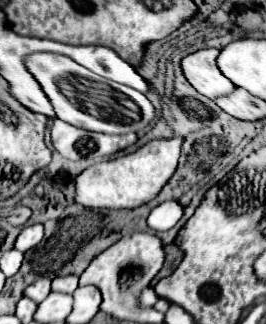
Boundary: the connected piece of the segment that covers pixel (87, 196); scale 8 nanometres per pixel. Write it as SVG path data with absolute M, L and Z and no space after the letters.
M182 138L152 140L136 152L86 168L76 178L76 202L86 208L138 208L158 196L176 170Z

